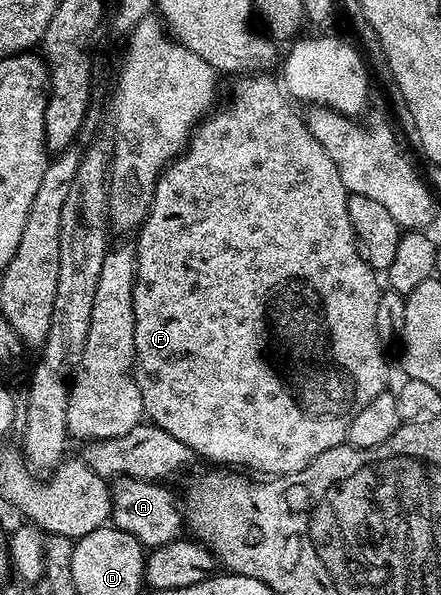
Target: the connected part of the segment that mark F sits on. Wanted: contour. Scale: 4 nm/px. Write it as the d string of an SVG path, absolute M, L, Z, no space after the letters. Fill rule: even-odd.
M245 73L234 78L232 80L233 92L229 95L229 104L222 111L220 109L214 110L212 114L202 119L189 137L187 150L178 155L161 172L161 178L157 180L157 188L153 194L153 204L149 210L149 215L139 228L139 234L136 236L138 239L135 239L137 275L133 287L133 307L135 376L139 391L142 393L143 405L145 406L144 414L151 420L152 426L162 427L164 431L171 433L171 437L175 437L175 441L183 441L183 445L191 448L194 456L201 458L202 455L205 459L211 459L215 462L212 464L234 465L236 468L248 469L250 472L262 471L262 476L265 477L276 477L278 475L299 473L299 469L307 469L307 465L311 465L311 461L315 461L315 457L319 457L319 453L327 453L327 449L342 446L349 438L351 421L355 421L357 414L363 409L367 409L367 405L371 405L371 401L375 401L377 395L386 394L385 378L389 375L389 367L385 364L386 348L375 329L375 313L382 293L382 288L377 287L379 275L378 272L369 268L367 261L363 261L363 257L357 248L357 238L351 229L351 217L347 217L347 201L350 194L343 185L343 177L339 177L339 169L335 169L335 161L331 161L331 157L327 157L327 149L323 149L323 145L319 145L319 141L315 141L315 137L310 133L304 118L300 114L297 116L296 109L292 107L294 104L291 102L290 96L283 90L282 84L278 80L276 83L275 80L268 79L269 77L265 73Z

